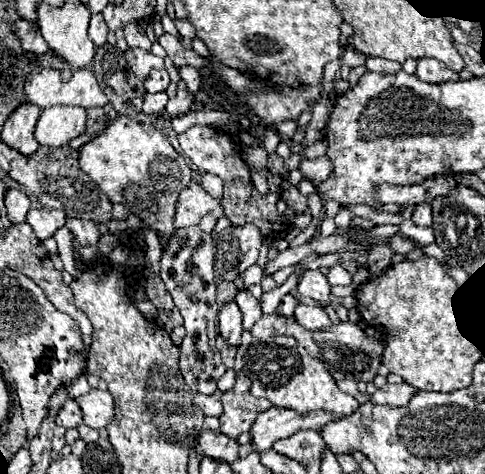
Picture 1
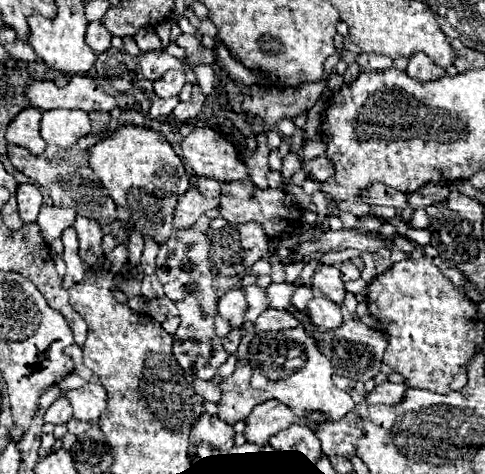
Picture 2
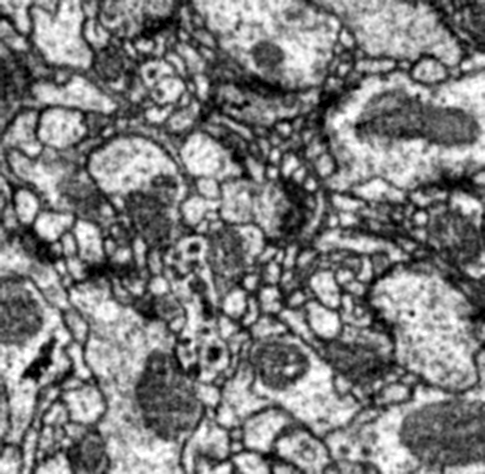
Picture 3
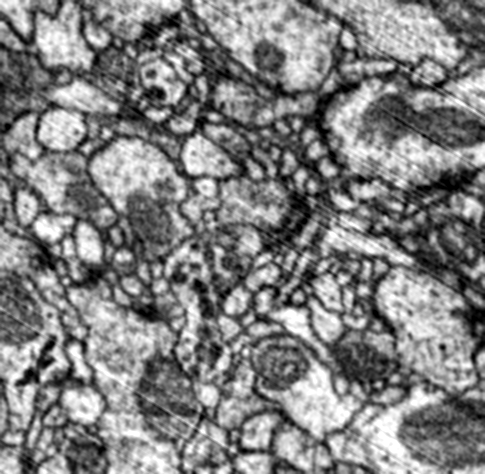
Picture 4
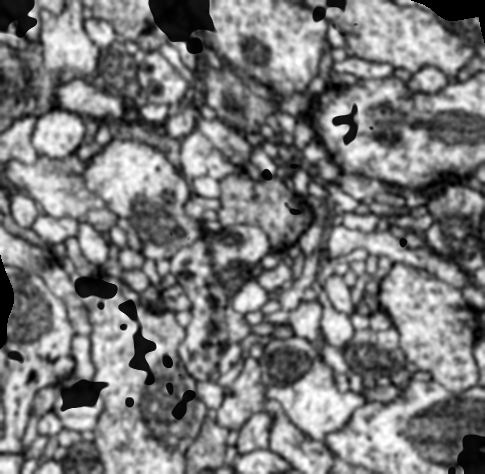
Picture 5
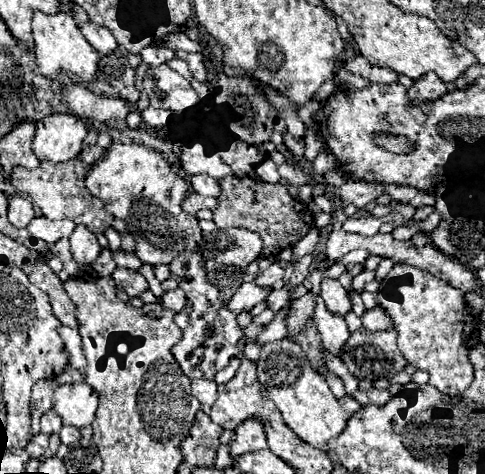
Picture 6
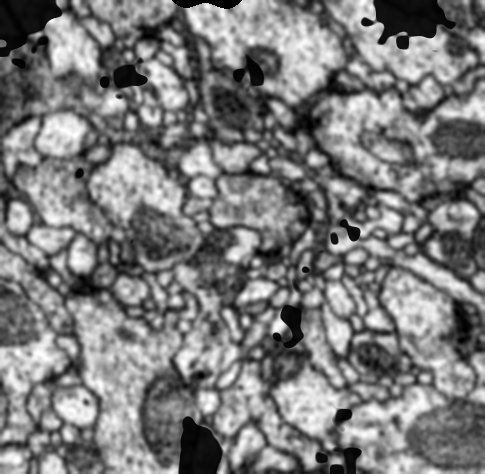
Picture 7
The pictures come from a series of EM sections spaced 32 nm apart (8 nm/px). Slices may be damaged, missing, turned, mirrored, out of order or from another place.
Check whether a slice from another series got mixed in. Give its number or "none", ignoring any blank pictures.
none

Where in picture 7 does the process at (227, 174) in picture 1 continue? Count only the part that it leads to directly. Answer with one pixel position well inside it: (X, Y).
(199, 161)

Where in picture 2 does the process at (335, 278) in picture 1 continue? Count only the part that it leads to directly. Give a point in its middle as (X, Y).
(349, 272)

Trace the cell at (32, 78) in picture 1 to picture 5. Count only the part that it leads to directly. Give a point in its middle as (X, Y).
(78, 95)

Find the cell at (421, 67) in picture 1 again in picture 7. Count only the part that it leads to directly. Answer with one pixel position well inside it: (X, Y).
(419, 100)

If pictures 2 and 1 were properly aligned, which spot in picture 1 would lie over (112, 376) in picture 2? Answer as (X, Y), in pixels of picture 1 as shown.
(119, 386)

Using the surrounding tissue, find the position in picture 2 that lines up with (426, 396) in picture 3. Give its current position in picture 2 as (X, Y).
(414, 398)

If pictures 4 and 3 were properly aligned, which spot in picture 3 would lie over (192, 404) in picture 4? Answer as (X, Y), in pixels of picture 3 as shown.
(192, 404)

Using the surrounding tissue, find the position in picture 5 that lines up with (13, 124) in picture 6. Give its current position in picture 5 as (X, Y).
(14, 122)

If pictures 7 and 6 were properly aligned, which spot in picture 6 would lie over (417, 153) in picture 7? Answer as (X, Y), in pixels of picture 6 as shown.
(426, 144)

